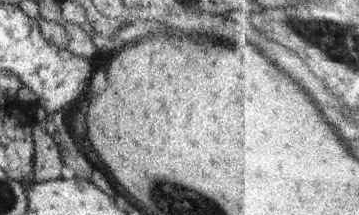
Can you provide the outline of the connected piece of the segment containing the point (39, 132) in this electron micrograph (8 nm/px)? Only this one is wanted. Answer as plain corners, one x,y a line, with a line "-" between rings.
35,124
33,126
32,140
35,140
33,155
35,180
61,179
61,170
64,166
62,153
52,136
45,132
45,125

